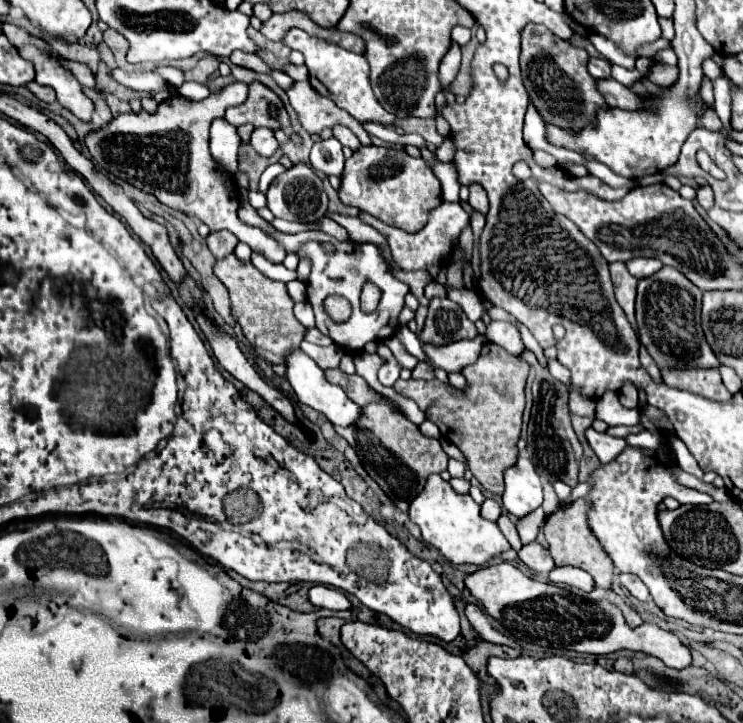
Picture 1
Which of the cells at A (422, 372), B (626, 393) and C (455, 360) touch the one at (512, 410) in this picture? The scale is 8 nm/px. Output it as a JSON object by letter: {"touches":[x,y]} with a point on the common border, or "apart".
{"A":{"touches":[423,379]},"B":"apart","C":{"touches":[476,359]}}

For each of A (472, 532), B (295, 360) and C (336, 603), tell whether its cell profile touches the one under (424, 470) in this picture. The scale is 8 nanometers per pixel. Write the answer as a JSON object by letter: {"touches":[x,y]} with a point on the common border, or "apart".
{"A":{"touches":[422,489]},"B":{"touches":[354,423]},"C":"apart"}

